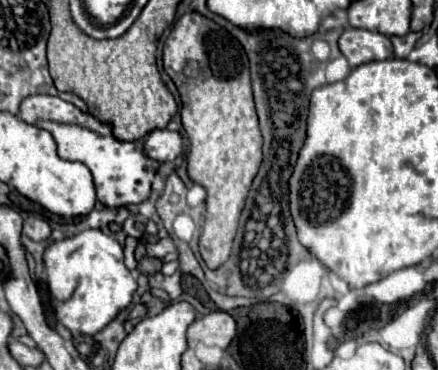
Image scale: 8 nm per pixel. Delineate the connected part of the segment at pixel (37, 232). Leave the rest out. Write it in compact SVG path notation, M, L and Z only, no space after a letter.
M28 216L28 218L24 220L22 232L24 232L28 238L32 238L32 240L38 242L38 240L44 240L44 238L50 236L50 226L48 226L48 222L42 220L42 218Z

